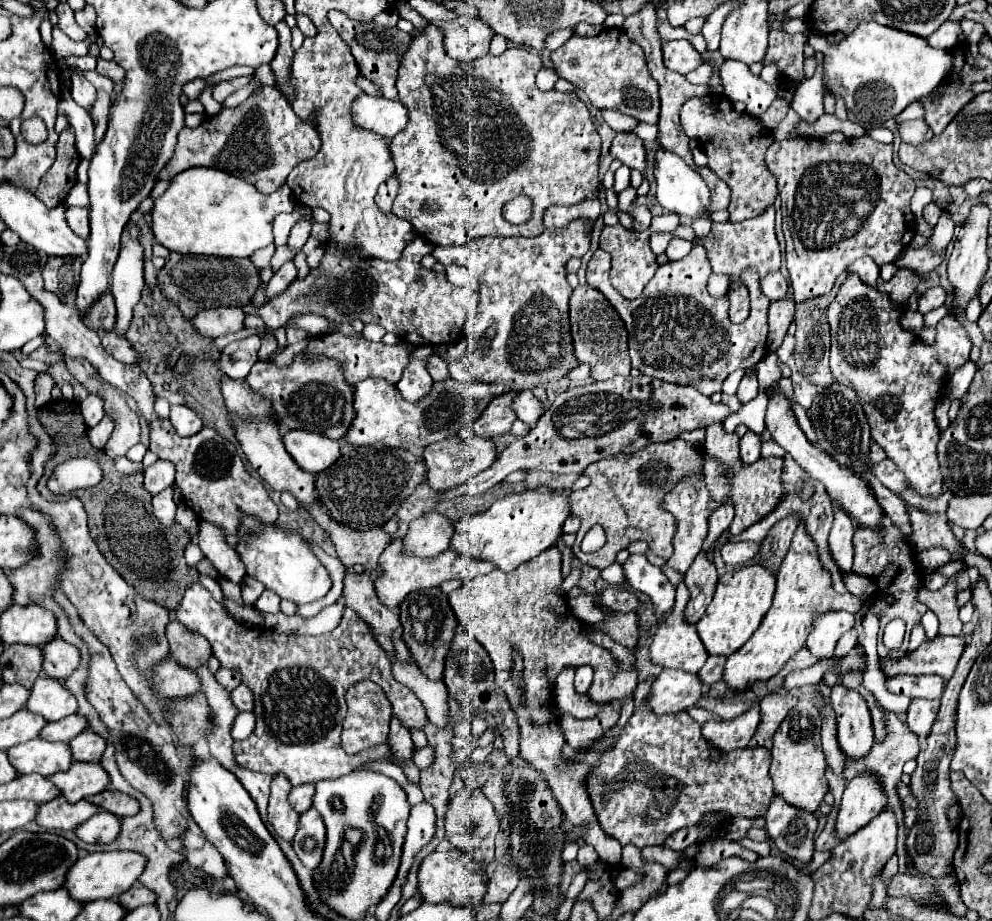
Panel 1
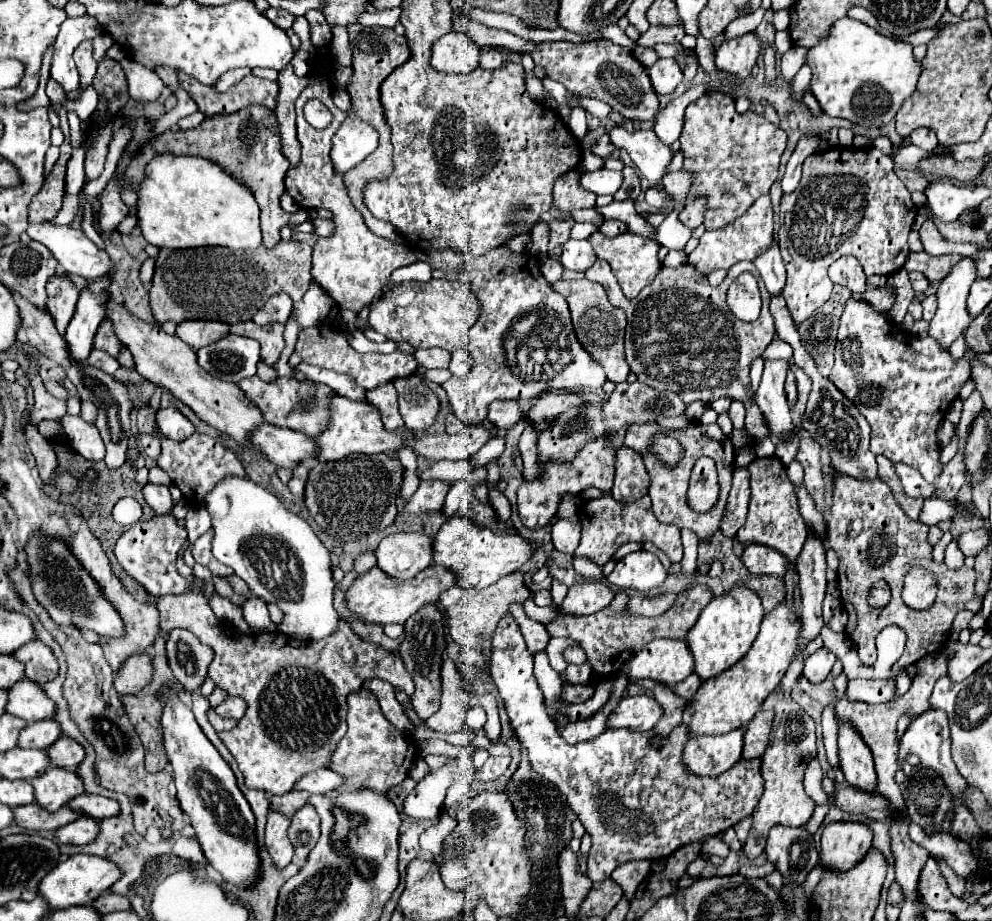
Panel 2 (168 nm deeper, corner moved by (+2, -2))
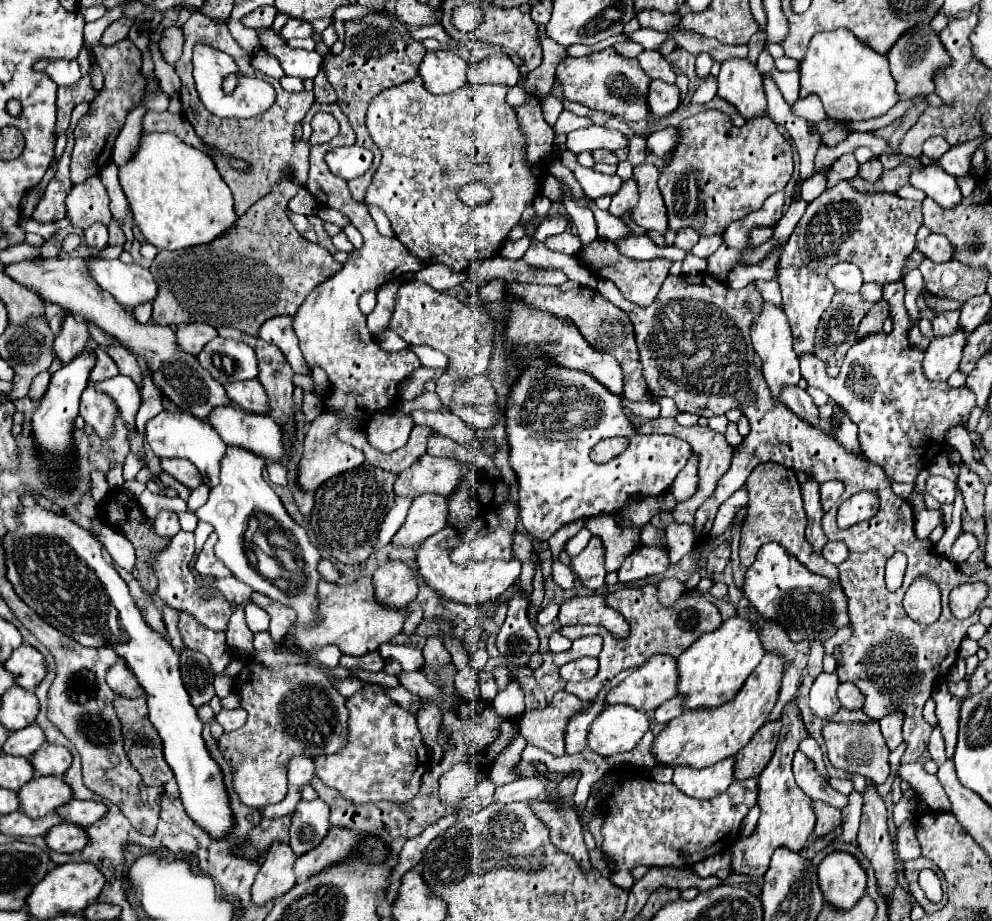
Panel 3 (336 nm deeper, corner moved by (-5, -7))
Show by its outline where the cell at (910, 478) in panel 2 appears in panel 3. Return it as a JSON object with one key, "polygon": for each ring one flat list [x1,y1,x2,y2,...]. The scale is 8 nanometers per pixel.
{"polygon":[[928,476,926,494,936,498,940,504,952,504,956,498,956,486,944,476]]}

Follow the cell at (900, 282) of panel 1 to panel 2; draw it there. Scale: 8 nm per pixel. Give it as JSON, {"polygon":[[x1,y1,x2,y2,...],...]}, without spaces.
{"polygon":[[875,287,875,289,867,289,865,293,861,293,861,297,857,297,869,305,875,307,875,311,879,313,885,313,893,307,893,301,895,301,895,291,891,287]]}

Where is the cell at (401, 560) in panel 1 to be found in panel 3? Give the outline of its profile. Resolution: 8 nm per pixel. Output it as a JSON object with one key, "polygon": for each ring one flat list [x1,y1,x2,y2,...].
{"polygon":[[358,578,352,584,338,586,322,580,318,584,318,596,320,596,320,614,322,622,314,628,298,628,294,632,294,640,304,650,316,650,326,644,340,646,342,654,350,656,364,656,368,652,374,652,382,642,390,642,396,634,402,632,404,620,408,618,410,610,386,606,376,600,376,592,372,586,372,578]]}

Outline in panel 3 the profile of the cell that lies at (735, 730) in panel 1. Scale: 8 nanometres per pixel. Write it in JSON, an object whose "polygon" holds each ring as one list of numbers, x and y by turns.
{"polygon":[[724,758,714,766,704,770,692,770,692,766,674,768,672,782,678,790,686,792,692,798,714,798,722,794,734,780,734,758]]}

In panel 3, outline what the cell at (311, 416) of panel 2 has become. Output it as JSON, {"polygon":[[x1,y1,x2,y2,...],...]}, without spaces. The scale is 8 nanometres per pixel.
{"polygon":[[258,378,244,380,244,382,232,382,232,384,226,384,224,388,230,400,242,410,250,414,270,414,270,402]]}

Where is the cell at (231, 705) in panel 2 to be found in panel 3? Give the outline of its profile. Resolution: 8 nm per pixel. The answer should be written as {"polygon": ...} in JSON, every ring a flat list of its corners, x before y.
{"polygon":[[234,708,234,710,222,710,216,720,222,724,224,732,232,732,240,726,244,726,244,722,248,720,248,714,244,714,242,708]]}

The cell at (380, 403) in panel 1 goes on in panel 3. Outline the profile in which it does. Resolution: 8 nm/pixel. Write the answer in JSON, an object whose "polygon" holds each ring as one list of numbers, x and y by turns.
{"polygon":[[322,410,318,414,318,418,310,424,306,438,304,438,304,452,302,452,302,460,300,460,300,474,298,474,298,482,304,490,314,492,324,480,352,470,356,466,360,466,364,462,364,454,362,450,354,448,348,442,340,442,340,438,336,438,336,430,340,428,340,422,346,420,344,414,330,414,328,410]]}

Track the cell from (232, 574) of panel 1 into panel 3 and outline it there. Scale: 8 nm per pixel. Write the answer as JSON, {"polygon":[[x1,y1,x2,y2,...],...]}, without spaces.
{"polygon":[[212,532,208,536,202,552,196,558,196,570,200,574,214,574,218,578,228,578,228,576,232,576,232,572,214,556,214,544,216,544,216,540,218,540,218,536]]}

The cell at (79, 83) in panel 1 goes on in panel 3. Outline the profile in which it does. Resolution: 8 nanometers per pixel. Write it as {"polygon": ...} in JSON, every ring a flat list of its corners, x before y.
{"polygon":[[56,60,56,62,36,62,33,65,35,71,44,71,58,86,74,84,82,78,80,66,76,60]]}

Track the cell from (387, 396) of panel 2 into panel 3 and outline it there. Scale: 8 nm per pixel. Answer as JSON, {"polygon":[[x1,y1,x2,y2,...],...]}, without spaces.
{"polygon":[[430,454,420,456,416,466,404,470,394,482,396,496,412,494,420,496,424,492,434,494,454,494,456,486,460,486,460,478,464,478,464,466,460,462,452,462,452,458,436,458]]}

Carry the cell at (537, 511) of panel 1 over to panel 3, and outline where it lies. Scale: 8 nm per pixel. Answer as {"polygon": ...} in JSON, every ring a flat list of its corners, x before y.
{"polygon":[[444,528,438,534,424,540,424,544,418,548,418,554,416,554,416,564,418,564,420,576,424,578,424,582,428,586,432,586,436,592,440,592,446,600,454,600,454,602,468,604,468,606,478,606,482,602,500,598,512,584,518,582,520,568,522,568,520,560,516,560,516,558,512,558,508,562,504,562,504,560,490,560,490,562,468,560,464,564,454,564,450,560,450,552,452,552,454,544,456,544,456,534,452,534,452,530,448,530,448,528]]}

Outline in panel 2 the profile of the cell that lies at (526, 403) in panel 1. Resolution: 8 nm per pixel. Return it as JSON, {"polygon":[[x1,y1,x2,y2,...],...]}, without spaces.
{"polygon":[[493,401,487,407,487,419,499,427,501,433,509,431,519,419,521,419,521,409,517,401]]}

